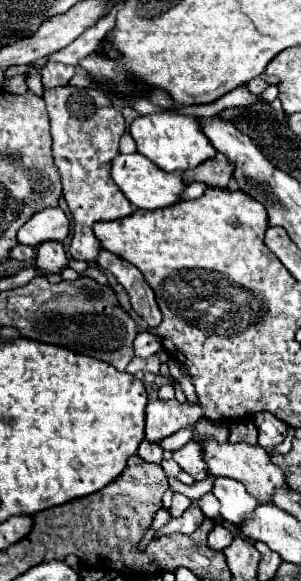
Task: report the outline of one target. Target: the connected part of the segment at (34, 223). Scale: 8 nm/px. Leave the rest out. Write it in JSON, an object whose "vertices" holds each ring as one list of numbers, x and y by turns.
{"vertices":[[46,208,38,214,34,214,34,218,30,218,26,222,26,226,22,226,22,230,18,230,16,240,22,246,32,246,38,248,42,242,48,240,64,240,70,232,70,224,66,214,60,208]]}

